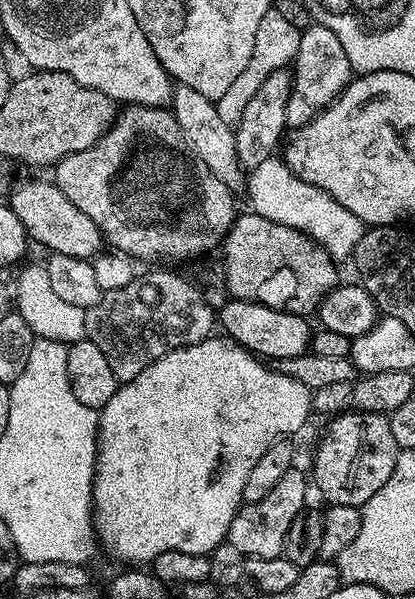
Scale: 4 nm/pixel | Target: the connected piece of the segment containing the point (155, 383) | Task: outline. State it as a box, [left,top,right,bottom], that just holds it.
[93,338,311,566]

